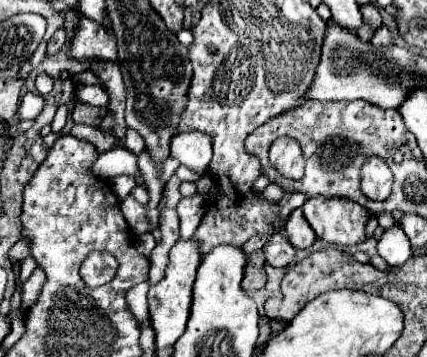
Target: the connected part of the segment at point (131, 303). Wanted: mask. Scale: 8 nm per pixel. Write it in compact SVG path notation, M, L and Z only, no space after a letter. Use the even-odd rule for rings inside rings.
M146 280L146 282L140 282L134 288L126 290L126 304L140 328L146 326L146 322L148 322L148 302L146 302L148 288L150 288L150 282Z

